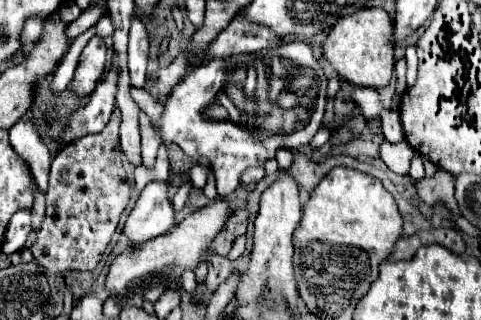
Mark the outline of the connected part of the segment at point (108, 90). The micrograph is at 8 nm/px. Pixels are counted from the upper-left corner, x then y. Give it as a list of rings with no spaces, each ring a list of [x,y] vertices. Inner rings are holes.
[[[110,69],[110,75],[106,81],[100,81],[96,91],[90,97],[90,103],[84,109],[78,109],[72,115],[70,125],[64,129],[64,143],[54,145],[66,145],[78,137],[84,137],[88,133],[100,133],[104,125],[108,123],[112,109],[116,103],[116,69]]]

